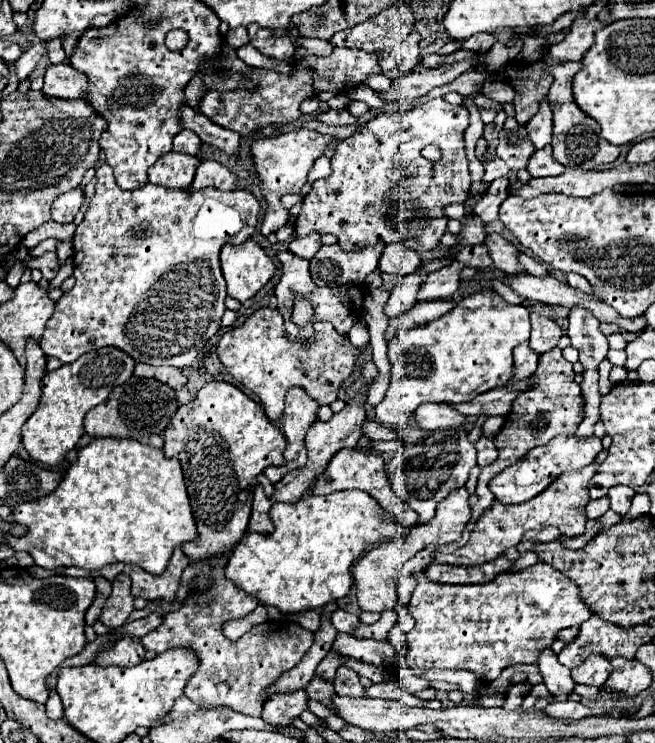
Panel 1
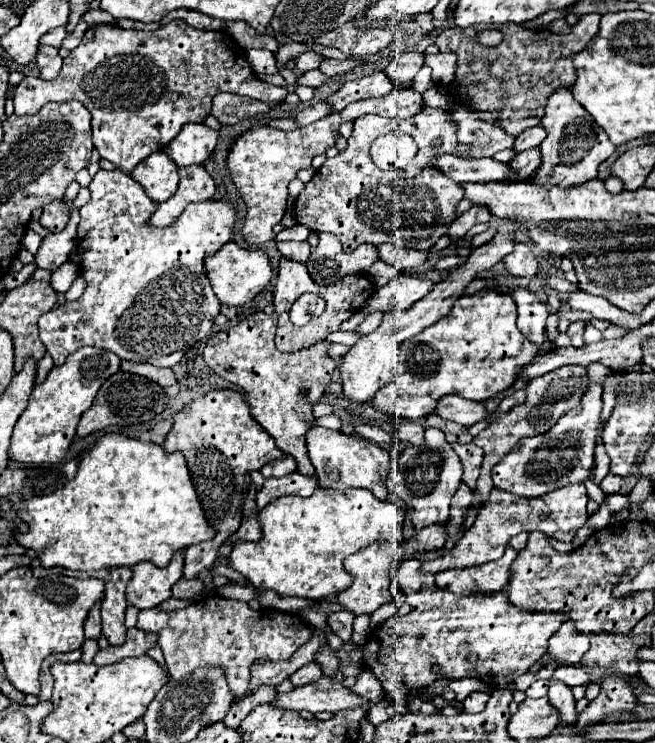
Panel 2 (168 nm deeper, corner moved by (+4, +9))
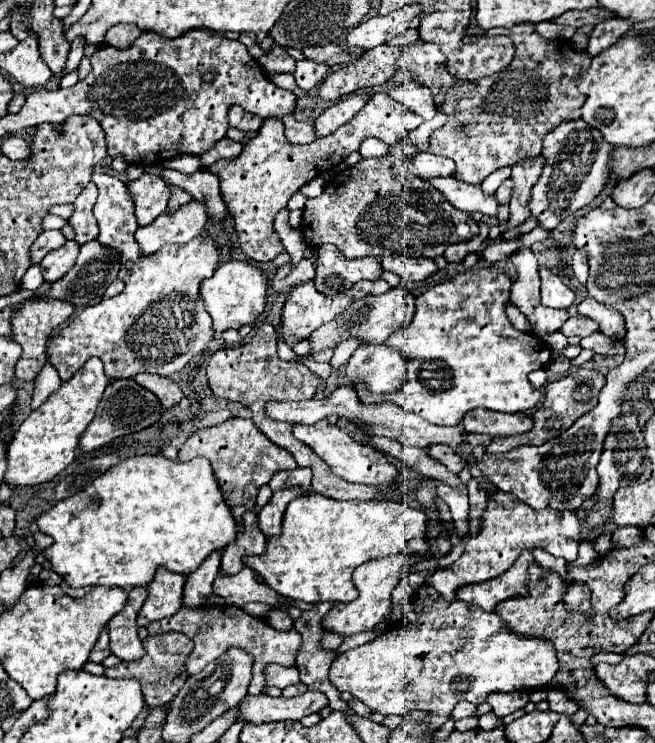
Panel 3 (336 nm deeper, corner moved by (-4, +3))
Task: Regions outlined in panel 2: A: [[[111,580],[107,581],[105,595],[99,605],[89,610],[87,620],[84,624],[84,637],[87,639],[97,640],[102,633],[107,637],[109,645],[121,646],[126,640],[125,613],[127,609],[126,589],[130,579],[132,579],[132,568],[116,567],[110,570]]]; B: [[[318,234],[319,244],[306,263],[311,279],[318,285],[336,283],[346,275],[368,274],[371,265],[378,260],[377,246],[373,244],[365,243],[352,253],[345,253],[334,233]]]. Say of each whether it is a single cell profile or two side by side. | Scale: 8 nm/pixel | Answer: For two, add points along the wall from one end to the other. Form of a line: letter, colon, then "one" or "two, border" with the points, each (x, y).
A: two, border (99, 605), (101, 619), (102, 632)
B: one

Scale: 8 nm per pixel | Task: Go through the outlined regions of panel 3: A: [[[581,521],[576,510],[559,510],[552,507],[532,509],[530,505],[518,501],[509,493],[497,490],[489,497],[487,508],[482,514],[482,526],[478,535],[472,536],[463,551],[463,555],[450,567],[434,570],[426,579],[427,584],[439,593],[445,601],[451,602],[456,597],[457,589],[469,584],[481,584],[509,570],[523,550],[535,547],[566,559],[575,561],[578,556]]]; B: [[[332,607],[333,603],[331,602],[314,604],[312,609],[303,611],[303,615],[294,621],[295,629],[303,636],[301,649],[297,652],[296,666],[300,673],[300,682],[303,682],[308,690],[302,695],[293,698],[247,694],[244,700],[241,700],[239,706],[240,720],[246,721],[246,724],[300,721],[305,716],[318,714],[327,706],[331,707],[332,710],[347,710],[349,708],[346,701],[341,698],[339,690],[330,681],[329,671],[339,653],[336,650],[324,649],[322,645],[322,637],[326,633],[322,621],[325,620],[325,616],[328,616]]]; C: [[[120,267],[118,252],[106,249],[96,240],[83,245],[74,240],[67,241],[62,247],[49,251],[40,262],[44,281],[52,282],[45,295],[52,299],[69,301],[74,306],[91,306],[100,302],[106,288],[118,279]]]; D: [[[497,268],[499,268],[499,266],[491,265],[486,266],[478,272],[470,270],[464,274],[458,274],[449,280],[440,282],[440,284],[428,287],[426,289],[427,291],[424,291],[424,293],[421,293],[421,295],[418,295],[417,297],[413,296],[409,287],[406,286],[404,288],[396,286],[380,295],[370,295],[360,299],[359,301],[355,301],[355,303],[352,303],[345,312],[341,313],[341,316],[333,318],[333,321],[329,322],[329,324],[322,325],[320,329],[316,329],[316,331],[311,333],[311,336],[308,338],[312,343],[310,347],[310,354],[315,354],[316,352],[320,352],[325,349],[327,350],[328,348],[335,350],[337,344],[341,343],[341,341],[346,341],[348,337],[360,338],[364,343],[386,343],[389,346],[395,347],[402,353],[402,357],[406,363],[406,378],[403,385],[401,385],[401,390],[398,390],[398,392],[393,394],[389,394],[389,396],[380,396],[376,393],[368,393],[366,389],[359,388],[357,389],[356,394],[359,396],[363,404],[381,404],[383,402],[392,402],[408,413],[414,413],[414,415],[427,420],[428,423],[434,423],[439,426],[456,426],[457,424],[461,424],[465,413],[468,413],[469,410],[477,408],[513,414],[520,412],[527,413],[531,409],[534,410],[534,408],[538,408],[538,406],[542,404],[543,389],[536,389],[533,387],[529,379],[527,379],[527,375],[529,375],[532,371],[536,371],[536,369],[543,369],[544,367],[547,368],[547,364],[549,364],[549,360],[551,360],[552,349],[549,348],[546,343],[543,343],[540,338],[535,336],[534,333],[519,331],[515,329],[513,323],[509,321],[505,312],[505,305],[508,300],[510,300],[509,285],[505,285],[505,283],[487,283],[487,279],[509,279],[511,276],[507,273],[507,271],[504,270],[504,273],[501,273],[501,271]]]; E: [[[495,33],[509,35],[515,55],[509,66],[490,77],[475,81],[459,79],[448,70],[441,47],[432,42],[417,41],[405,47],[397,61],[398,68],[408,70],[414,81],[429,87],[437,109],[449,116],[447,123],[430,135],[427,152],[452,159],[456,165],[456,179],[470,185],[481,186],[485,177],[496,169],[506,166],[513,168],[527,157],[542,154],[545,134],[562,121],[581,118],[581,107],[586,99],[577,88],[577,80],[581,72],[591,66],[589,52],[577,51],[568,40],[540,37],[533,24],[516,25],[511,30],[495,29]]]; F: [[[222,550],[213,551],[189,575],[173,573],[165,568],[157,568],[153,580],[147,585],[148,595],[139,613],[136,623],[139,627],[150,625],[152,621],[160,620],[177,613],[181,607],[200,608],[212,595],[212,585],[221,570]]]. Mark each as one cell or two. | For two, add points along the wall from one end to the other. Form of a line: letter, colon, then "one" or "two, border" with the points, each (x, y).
A: one
B: two, border (308, 690), (320, 690), (326, 696), (328, 706)
C: two, border (80, 245), (74, 265), (63, 276), (52, 282)
D: two, border (416, 297), (412, 320), (408, 324), (401, 326), (386, 342)
E: one
F: two, border (186, 575), (182, 591), (182, 604), (184, 606)

